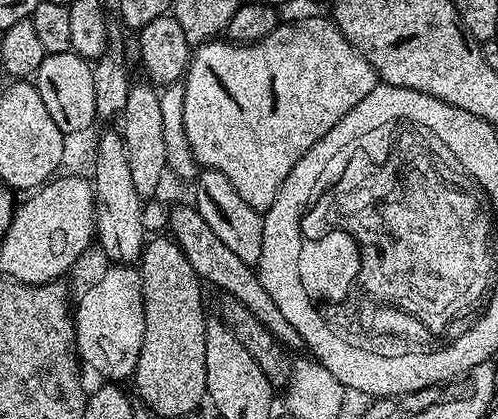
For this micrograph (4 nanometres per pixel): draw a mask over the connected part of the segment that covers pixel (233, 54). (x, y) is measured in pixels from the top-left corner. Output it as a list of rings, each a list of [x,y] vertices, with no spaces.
[[[331,17],[287,22],[257,42],[237,44],[231,40],[213,40],[197,45],[191,51],[182,79],[182,124],[186,124],[186,140],[197,163],[222,172],[222,176],[238,188],[238,196],[242,196],[250,208],[261,212],[274,204],[286,176],[290,176],[290,168],[294,168],[354,104],[362,104],[378,85],[374,67],[352,47]]]

